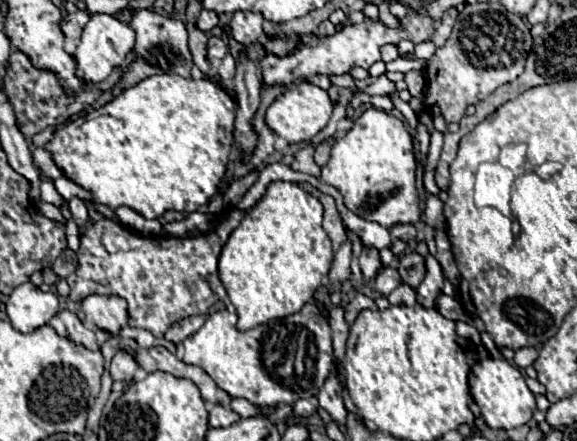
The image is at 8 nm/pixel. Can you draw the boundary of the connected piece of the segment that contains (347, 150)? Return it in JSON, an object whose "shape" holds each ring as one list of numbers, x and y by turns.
{"shape":[[368,108,354,120,346,136,332,144,330,160,322,168,322,182,338,188,346,206,368,222,392,228,396,224,416,224,420,220,414,140,404,122,384,110]]}

